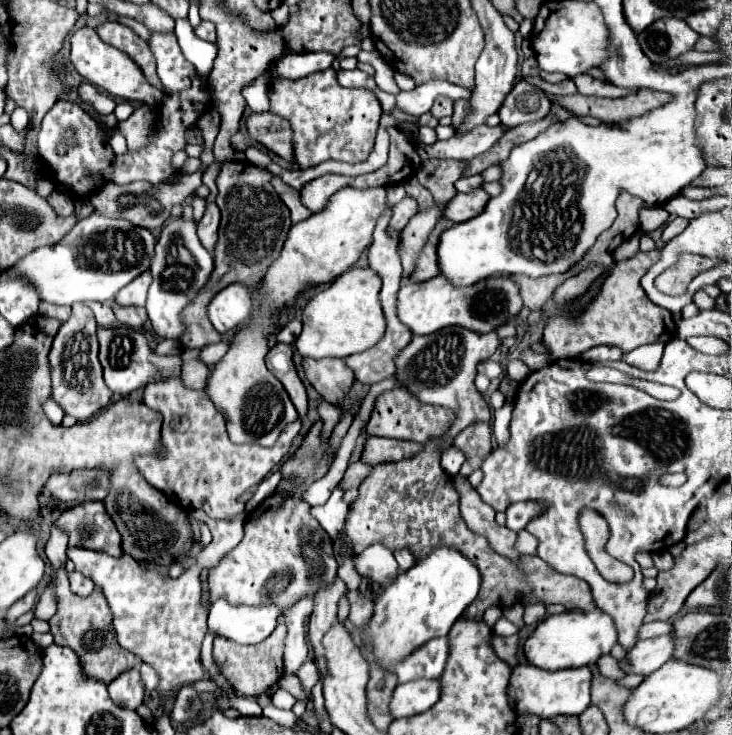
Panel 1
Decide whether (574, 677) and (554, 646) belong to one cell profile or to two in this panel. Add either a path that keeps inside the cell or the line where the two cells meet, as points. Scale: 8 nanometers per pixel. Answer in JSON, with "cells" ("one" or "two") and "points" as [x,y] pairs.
{"cells":"two","points":[[524,661],[526,663],[529,663],[530,665],[542,669],[549,669],[550,671],[557,671],[562,669],[583,666],[591,667]]}

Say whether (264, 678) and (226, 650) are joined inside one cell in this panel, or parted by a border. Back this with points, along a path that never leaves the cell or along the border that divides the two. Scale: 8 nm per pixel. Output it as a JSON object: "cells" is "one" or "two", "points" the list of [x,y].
{"cells":"one","points":[[250,666]]}

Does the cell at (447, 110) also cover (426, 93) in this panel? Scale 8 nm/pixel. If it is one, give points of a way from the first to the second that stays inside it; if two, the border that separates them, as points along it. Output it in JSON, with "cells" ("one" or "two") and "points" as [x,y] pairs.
{"cells":"two","points":[[431,111],[431,108],[433,107],[433,102],[435,102],[435,100],[439,96],[447,96],[447,98],[451,98],[451,100],[454,101]]}

